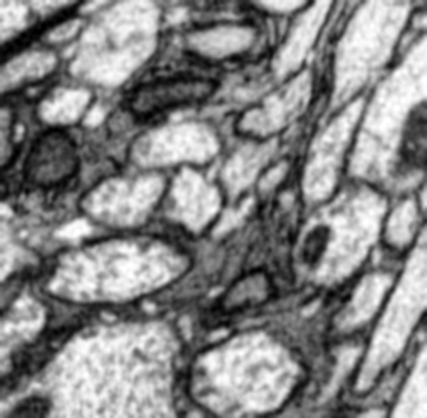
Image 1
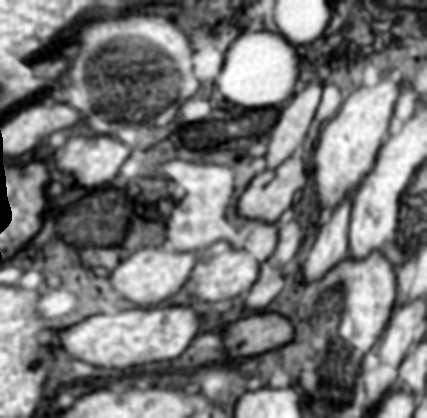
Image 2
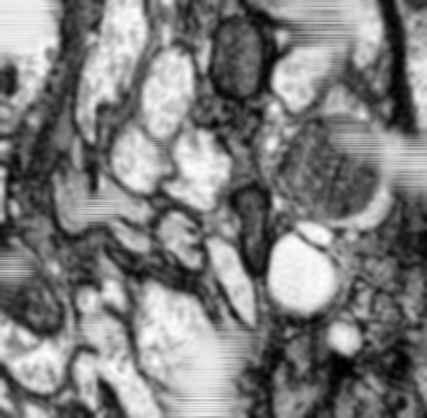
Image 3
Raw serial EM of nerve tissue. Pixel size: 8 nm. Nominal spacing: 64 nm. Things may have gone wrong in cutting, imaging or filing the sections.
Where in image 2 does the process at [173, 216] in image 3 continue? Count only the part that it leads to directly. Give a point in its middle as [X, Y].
[273, 192]

